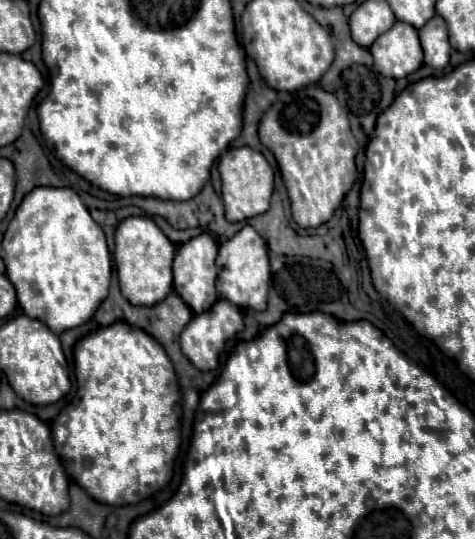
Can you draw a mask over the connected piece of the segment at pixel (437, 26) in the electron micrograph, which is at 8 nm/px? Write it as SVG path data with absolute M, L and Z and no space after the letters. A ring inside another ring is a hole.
M441 16L431 18L421 30L419 30L421 46L425 52L425 64L431 68L445 68L449 64L451 44L447 40L447 24Z

